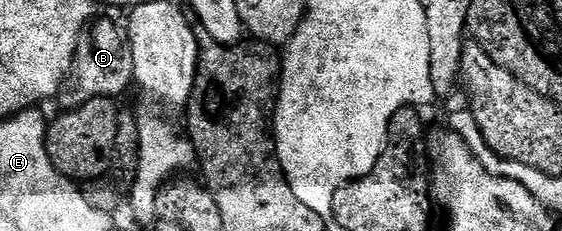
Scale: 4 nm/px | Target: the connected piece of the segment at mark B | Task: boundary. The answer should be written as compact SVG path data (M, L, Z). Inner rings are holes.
M102 17L91 22L88 30L79 39L70 76L62 84L56 99L57 102L62 102L63 112L74 111L77 107L88 105L97 99L119 97L118 95L124 94L133 83L134 66L127 36L122 29L112 25L109 18Z

